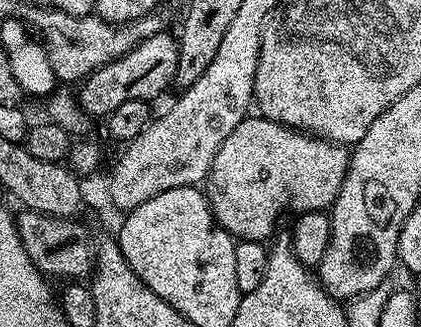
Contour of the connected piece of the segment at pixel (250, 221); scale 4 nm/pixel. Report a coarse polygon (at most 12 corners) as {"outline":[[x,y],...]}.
{"outline":[[271,119],[224,137],[204,194],[235,240],[333,207],[350,151]]}

